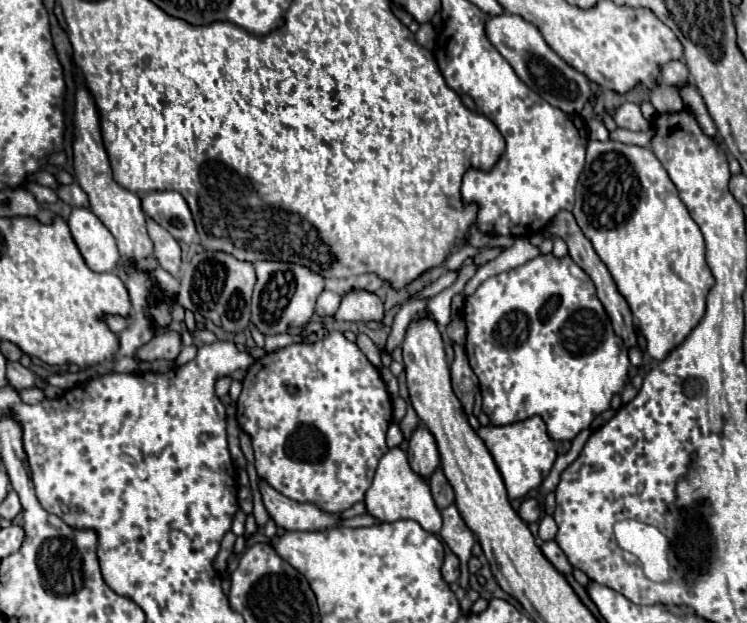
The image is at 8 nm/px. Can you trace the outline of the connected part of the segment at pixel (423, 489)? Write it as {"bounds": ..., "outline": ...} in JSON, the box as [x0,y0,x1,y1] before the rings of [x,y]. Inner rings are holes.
{"bounds":[364,447,442,533],"outline":[[[400,447],[390,449],[380,459],[374,481],[372,481],[370,489],[366,491],[364,505],[366,505],[366,513],[372,515],[378,521],[412,519],[412,521],[420,523],[420,527],[424,527],[424,531],[430,531],[430,533],[438,533],[440,527],[442,527],[442,517],[440,517],[440,511],[434,505],[428,481],[424,481],[422,477],[412,473],[408,459],[406,459],[406,453]]]}

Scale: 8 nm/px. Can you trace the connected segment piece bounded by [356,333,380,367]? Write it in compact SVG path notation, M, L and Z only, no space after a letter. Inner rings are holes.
M358 334L356 345L360 347L360 351L368 357L368 361L370 361L372 365L376 365L376 367L380 365L380 351L378 351L378 347L372 343L370 337L366 337L366 334Z

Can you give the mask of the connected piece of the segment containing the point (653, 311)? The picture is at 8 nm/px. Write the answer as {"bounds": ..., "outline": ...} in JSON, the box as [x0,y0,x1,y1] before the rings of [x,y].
{"bounds":[572,141,714,361],"outline":[[[620,141],[588,143],[586,165],[576,185],[576,205],[572,215],[600,261],[608,267],[618,293],[626,299],[632,315],[638,319],[638,333],[646,339],[648,355],[656,361],[664,361],[704,317],[706,295],[714,285],[714,277],[704,259],[702,231],[680,201],[676,185],[666,169],[646,147],[624,145]]]}

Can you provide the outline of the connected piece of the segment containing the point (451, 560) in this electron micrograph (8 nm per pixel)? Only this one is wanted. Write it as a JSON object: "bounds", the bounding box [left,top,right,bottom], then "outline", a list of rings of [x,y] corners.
{"bounds":[442,553,460,583],"outline":[[[452,553],[444,559],[444,565],[442,565],[442,577],[444,577],[446,583],[454,583],[454,581],[458,579],[458,575],[460,575],[458,565],[460,565],[460,563],[458,563],[458,557],[452,555]]]}

